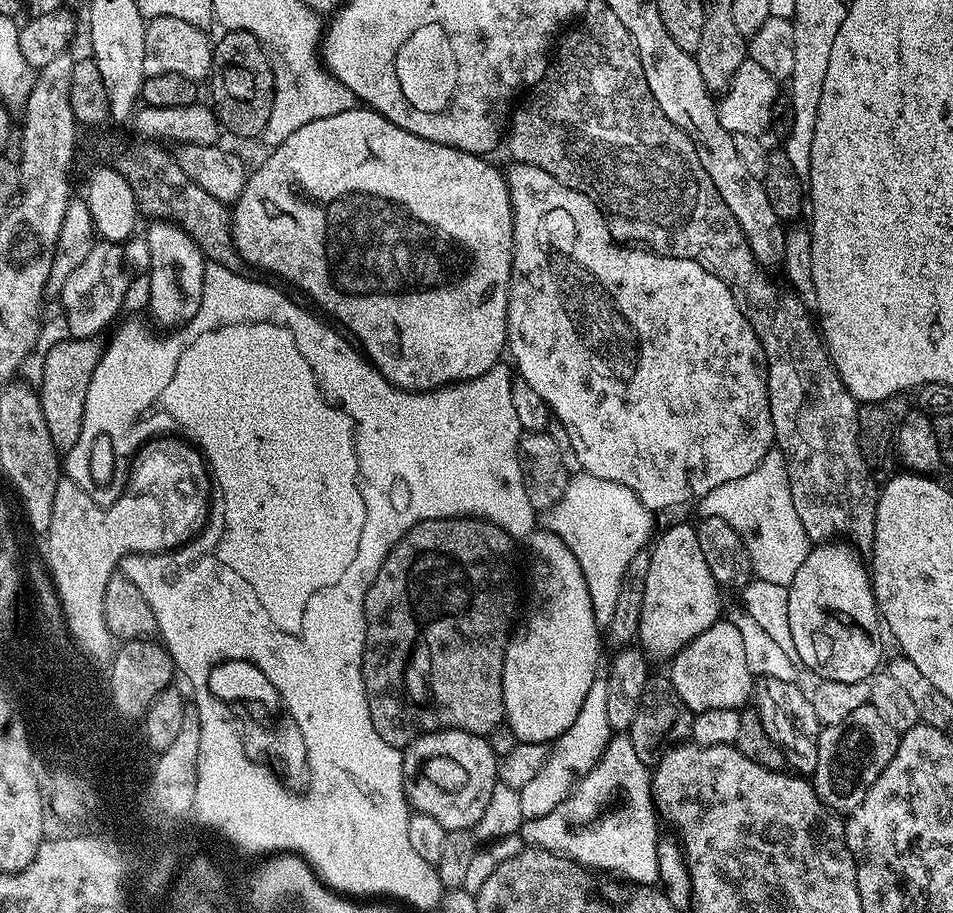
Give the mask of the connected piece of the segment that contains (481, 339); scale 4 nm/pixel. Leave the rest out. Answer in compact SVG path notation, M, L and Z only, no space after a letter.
M354 106L350 110L342 110L340 114L330 114L329 116L318 116L314 122L300 124L298 130L290 134L290 138L279 141L271 149L273 151L257 166L249 175L246 186L242 194L236 200L231 209L232 214L232 239L236 241L243 261L253 264L256 268L261 268L264 272L273 272L276 276L281 276L284 280L289 280L292 284L297 284L304 292L309 292L330 315L333 321L341 320L350 331L351 335L358 341L359 347L366 353L367 359L382 373L391 384L395 384L408 392L430 392L433 388L442 388L450 384L455 384L457 380L472 380L474 377L486 374L498 363L501 363L505 355L508 343L508 292L512 289L512 239L514 238L514 222L512 221L512 202L510 200L510 190L505 173L500 172L491 164L491 159L484 156L475 156L473 152L463 152L457 148L451 148L438 142L430 142L426 138L418 138L418 134L410 134L410 130L402 130L394 122L390 122L382 114L378 114L373 108L367 106Z

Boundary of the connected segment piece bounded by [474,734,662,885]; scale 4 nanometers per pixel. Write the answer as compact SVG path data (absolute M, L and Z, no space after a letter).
M613 735L600 761L588 773L581 776L569 795L556 808L541 817L525 820L519 789L498 782L490 796L486 813L476 824L474 832L479 839L493 840L517 833L522 828L521 824L524 824L522 835L525 845L560 853L570 857L579 865L587 866L592 870L605 870L612 874L619 874L633 883L655 885L660 879L660 859L656 849L662 837L656 829L658 813L652 798L650 768L642 762L642 758L638 758L638 750L634 750L631 735Z

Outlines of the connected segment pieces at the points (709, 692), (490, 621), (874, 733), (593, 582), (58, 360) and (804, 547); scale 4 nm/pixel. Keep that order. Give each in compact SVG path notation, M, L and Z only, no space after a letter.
M721 618L671 657L670 682L693 714L706 710L740 710L747 705L744 703L752 696L754 677L746 658L745 633L734 621Z
M451 516L445 520L421 520L411 530L404 533L390 550L386 562L378 570L378 578L366 594L364 609L368 623L368 647L364 650L364 686L370 693L373 709L372 721L377 730L386 738L388 744L407 746L417 736L427 732L443 732L449 728L459 728L462 732L491 734L498 725L505 723L504 691L504 651L508 648L510 633L513 631L512 615L516 612L516 572L512 569L513 537L483 518L471 516Z
M871 702L858 706L858 710L854 710L854 714L849 714L847 718L842 718L842 722L821 727L818 762L814 773L814 787L820 796L820 803L825 804L837 814L850 814L858 806L862 806L862 798L866 798L878 774L882 774L890 758L894 758L897 743L896 729L890 726L890 722L886 722L884 715Z
M589 474L579 475L569 479L566 494L562 494L555 506L556 517L550 528L567 542L578 558L590 590L596 622L606 626L614 618L614 602L618 602L618 590L628 575L630 562L634 562L634 554L645 551L653 539L654 512L624 484Z
M71 336L47 349L47 356L42 368L42 382L38 384L40 404L47 428L55 442L57 451L67 452L82 430L82 418L85 416L86 393L93 377L94 367L100 361L103 341L97 337L78 338Z
M779 450L766 453L750 474L742 474L742 478L734 478L734 482L710 490L710 494L699 500L698 508L701 517L722 518L734 526L752 559L755 579L791 585L794 574L798 574L802 562L806 562L810 541L802 526L802 518L798 518L798 510L794 508L790 478L784 455Z

